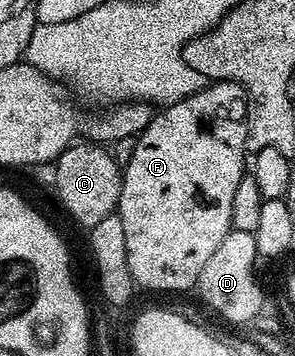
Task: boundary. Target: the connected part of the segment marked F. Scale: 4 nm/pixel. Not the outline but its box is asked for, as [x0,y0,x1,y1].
[115,81,251,291]

